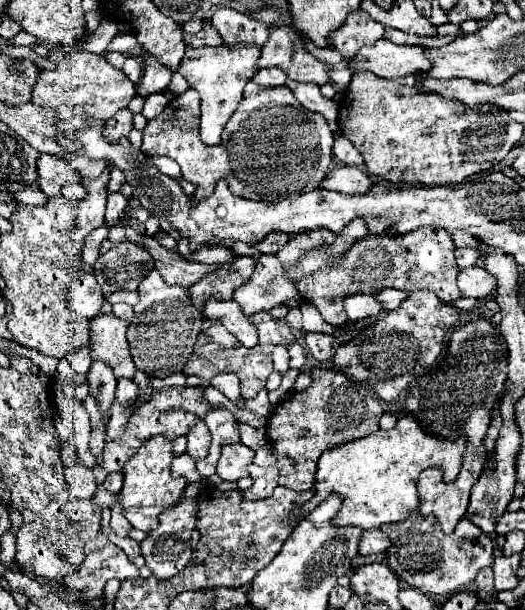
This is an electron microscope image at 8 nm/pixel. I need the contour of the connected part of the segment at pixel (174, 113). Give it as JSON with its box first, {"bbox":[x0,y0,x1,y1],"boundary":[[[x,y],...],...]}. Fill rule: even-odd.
{"bbox":[141,81,333,203],"boundary":[[[249,81],[245,85],[239,107],[235,109],[235,113],[231,115],[231,119],[225,125],[221,143],[215,147],[209,147],[199,139],[199,117],[201,117],[199,115],[199,93],[187,91],[183,95],[175,97],[173,101],[169,101],[165,111],[157,119],[147,123],[147,127],[143,131],[143,147],[141,147],[141,151],[145,155],[165,155],[165,157],[171,157],[173,161],[177,161],[181,167],[183,179],[191,181],[197,187],[197,191],[193,193],[193,197],[197,201],[211,197],[219,179],[225,179],[229,189],[235,195],[245,197],[245,199],[259,199],[259,201],[267,201],[267,203],[277,203],[279,199],[295,199],[295,195],[299,195],[303,191],[317,189],[329,171],[329,165],[333,159],[333,151],[331,151],[333,133],[331,133],[325,117],[319,113],[307,111],[293,97],[291,89],[287,89],[285,85],[275,87],[275,89],[263,89]]]}

